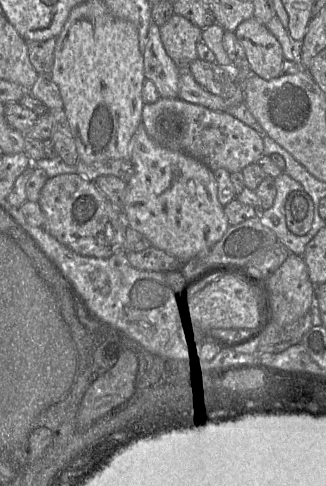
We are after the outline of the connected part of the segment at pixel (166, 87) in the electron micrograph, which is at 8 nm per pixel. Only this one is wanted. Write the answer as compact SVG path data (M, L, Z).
M150 23L143 51L144 76L151 80L162 98L178 98L181 70L168 56L161 41L159 26Z

